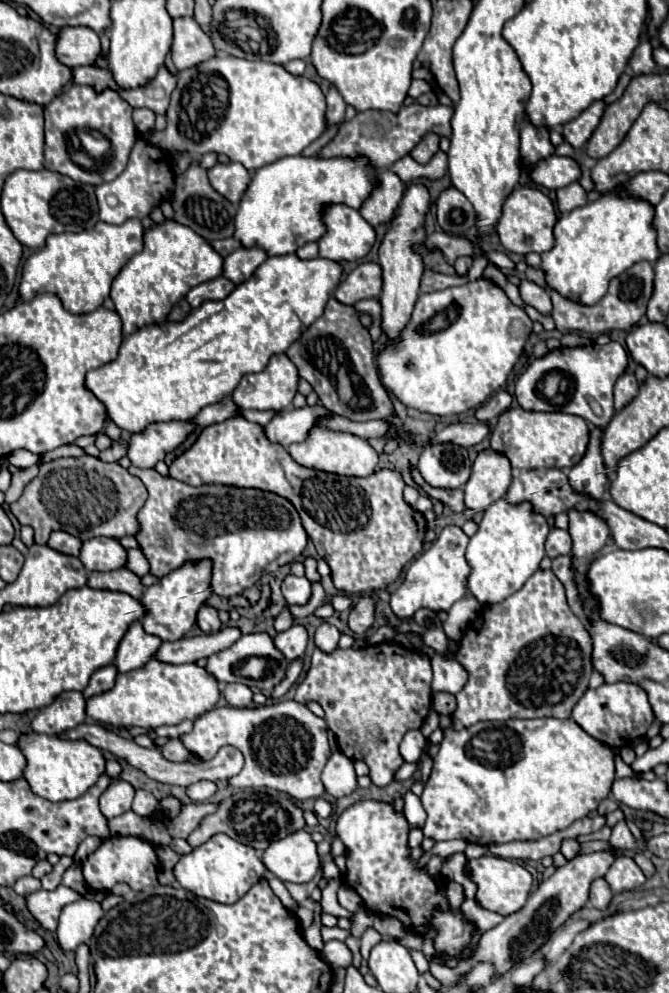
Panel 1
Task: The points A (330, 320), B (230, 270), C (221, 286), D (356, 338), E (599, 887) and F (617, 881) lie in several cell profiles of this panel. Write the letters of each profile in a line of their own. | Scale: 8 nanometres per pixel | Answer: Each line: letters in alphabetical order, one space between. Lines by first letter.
A D
B
C
E
F

